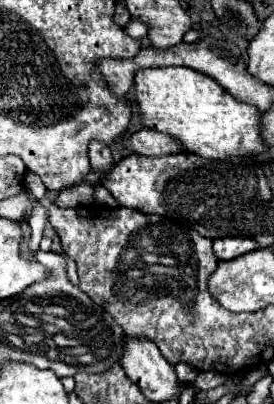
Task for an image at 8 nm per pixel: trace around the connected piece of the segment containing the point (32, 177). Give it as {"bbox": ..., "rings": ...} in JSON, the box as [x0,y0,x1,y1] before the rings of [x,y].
{"bbox":[26,171,46,199],"rings":[[[32,171],[26,173],[26,185],[28,185],[30,193],[32,193],[36,199],[42,199],[42,195],[46,193],[46,187],[44,187],[42,179],[40,179],[36,173],[32,173]]]}

